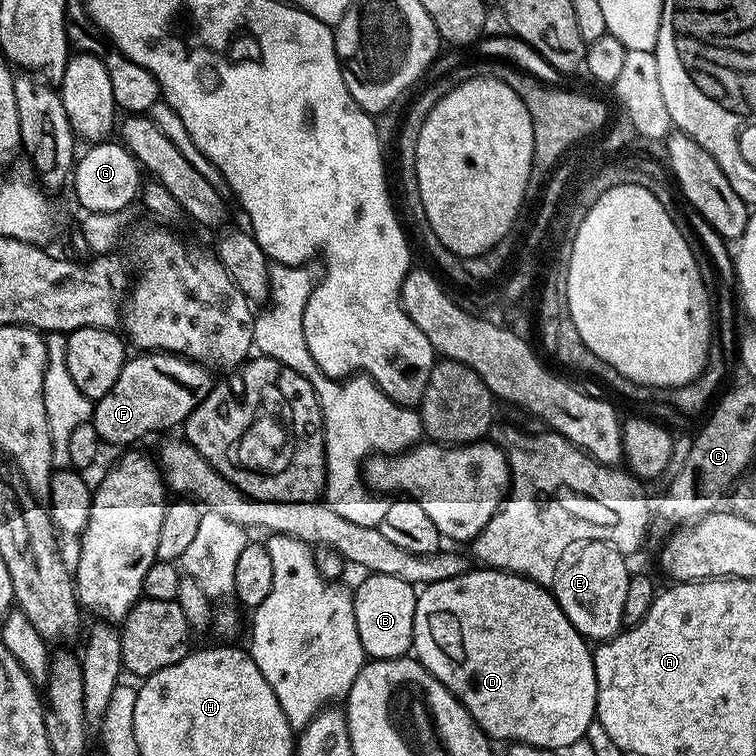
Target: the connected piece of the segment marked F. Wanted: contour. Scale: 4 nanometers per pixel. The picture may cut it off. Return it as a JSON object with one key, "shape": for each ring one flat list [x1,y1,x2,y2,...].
{"shape":[[145,351,136,355,140,356,125,359,118,382,106,390,102,399,95,401,90,423,105,445,132,444,151,432,179,429,213,388,213,373,194,360,172,356,169,352]]}

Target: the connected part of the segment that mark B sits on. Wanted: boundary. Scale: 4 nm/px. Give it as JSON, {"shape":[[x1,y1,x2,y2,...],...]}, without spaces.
{"shape":[[368,574,360,585,355,585,352,601,354,602,354,622,358,622,358,638,362,638,365,653,373,660,389,660,409,655,414,634,414,610,416,609,417,589,402,578,390,578,390,574]]}

